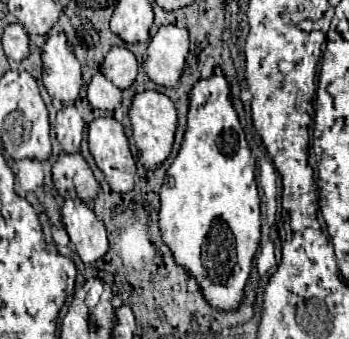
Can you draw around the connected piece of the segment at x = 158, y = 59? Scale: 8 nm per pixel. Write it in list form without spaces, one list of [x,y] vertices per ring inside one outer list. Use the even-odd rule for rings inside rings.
[[[163,24],[151,38],[143,68],[161,86],[177,86],[189,54],[189,32],[177,24]]]

